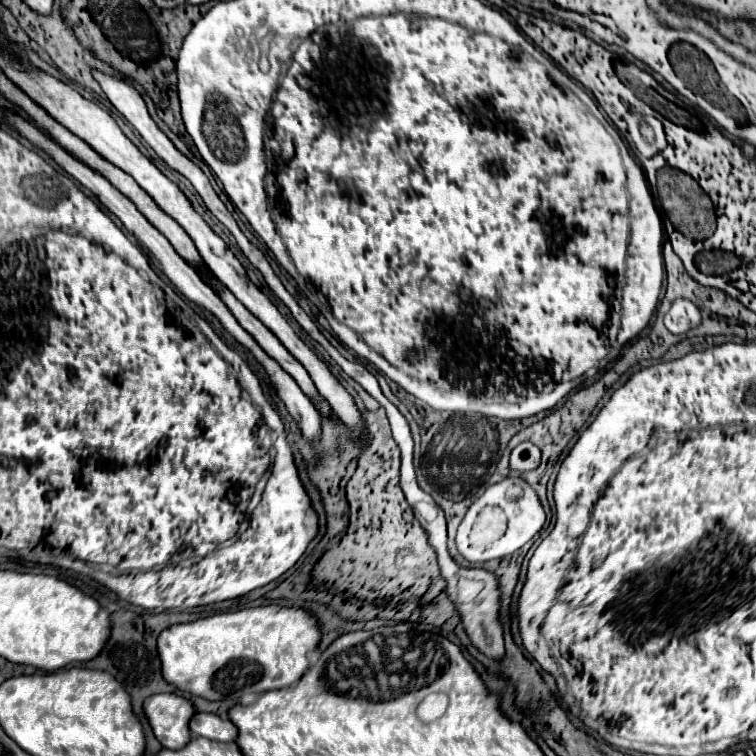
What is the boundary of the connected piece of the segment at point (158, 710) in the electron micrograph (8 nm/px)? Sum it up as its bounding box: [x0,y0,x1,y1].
[144,693,194,749]

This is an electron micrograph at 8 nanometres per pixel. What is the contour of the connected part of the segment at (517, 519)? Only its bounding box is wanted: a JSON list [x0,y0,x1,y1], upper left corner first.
[456,477,544,563]

